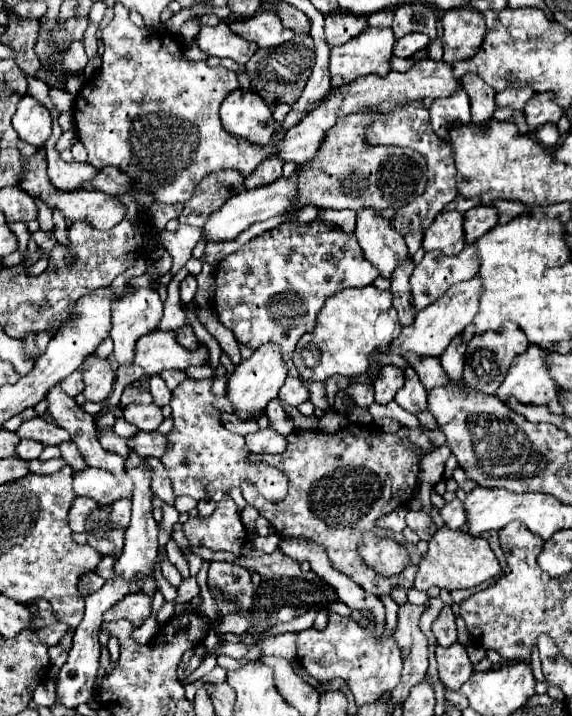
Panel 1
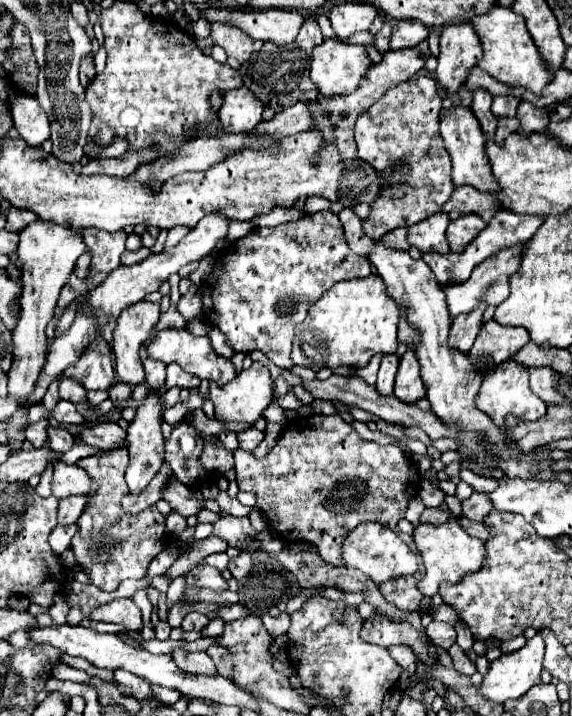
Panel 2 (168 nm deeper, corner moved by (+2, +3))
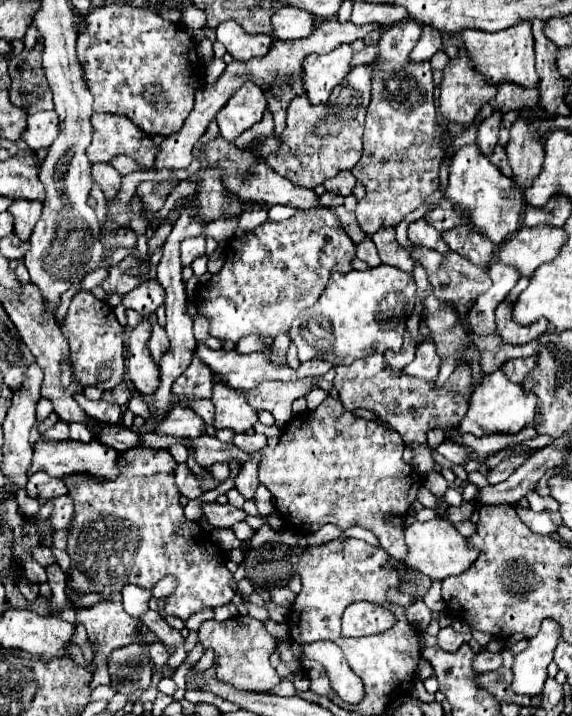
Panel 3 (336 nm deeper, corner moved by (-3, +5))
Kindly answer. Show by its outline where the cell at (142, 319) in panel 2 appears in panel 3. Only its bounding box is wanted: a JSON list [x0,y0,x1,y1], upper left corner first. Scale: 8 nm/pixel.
[128,316,158,394]

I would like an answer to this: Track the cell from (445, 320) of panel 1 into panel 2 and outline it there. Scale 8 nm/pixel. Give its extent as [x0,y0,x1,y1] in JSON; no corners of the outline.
[445,244,521,318]

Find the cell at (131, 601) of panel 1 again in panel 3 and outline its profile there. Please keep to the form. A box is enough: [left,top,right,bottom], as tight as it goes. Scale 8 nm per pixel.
[76,602,154,686]

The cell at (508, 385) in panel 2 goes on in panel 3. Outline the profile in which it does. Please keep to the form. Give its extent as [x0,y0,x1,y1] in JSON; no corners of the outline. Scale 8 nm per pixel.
[458,370,538,436]

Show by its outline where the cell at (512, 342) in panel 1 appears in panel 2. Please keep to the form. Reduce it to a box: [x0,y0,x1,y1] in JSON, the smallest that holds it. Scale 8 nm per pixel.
[469,320,529,376]

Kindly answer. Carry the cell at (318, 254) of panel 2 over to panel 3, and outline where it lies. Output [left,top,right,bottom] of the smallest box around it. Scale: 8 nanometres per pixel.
[196,208,356,342]

